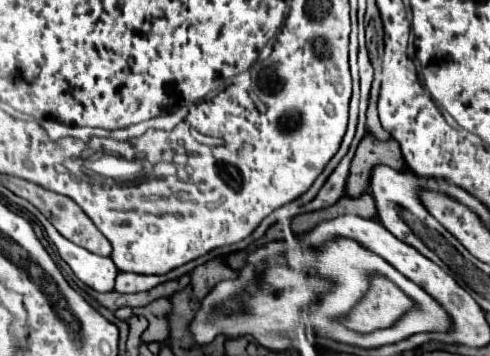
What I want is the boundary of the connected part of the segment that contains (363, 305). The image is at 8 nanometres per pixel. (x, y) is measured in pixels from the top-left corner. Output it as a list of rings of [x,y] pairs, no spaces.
[[[377,277],[373,279],[373,287],[365,299],[351,311],[345,325],[355,331],[369,333],[373,329],[393,325],[411,307],[413,301],[401,289],[385,277]]]

